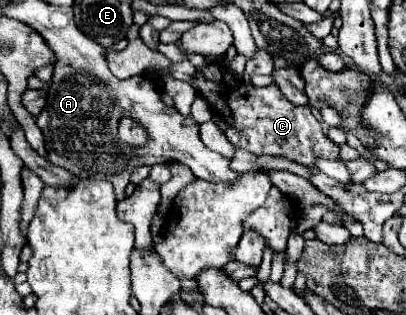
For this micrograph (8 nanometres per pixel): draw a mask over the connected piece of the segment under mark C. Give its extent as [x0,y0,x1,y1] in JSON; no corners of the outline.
[191,64,339,166]

